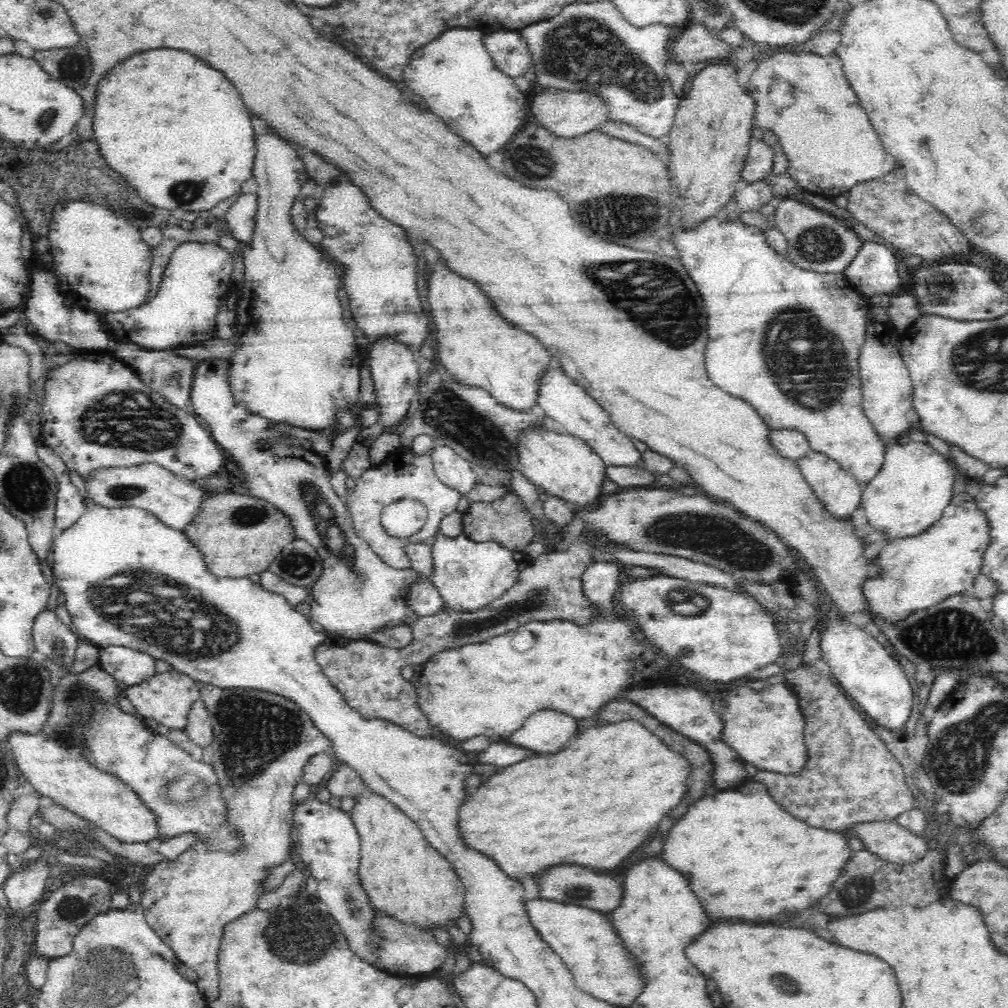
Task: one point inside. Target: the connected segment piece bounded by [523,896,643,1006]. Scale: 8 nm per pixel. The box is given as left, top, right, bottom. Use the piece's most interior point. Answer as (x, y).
(582, 937)

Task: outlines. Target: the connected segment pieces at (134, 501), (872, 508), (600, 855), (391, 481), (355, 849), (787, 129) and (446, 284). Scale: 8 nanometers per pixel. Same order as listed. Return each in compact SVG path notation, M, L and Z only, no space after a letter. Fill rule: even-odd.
M144 463L126 468L96 467L84 479L86 496L84 504L104 508L138 508L158 518L168 528L182 531L197 513L207 492L192 482L180 479L168 469L160 468L156 463Z
M911 440L904 445L900 445L899 443L887 443L880 470L874 475L874 478L871 478L867 483L865 483L866 488L862 492L861 507L867 516L867 521L870 523L870 526L873 526L873 528L875 528L878 532L881 532L888 541L898 540L898 538L912 538L914 536L924 534L924 532L926 532L930 526L932 526L935 522L938 522L938 519L942 516L943 510L950 504L956 476L958 476L959 473L963 474L953 460L950 461L950 459L944 458L942 454L936 451L936 449L933 449L927 442L924 443L922 441Z
M624 720L616 724L604 724L588 728L580 736L572 737L567 747L556 754L543 754L527 760L522 760L512 766L501 768L498 774L488 776L488 780L474 792L468 792L467 797L460 803L458 808L458 830L463 846L476 850L488 858L492 858L498 868L509 876L512 881L520 883L524 880L540 881L540 876L556 866L562 864L572 864L572 866L582 866L582 868L598 868L598 870L614 870L630 852L634 852L644 840L650 830L656 830L656 824L662 820L662 816L682 800L682 778L686 774L690 776L690 763L686 763L680 755L670 751L657 736L646 730L639 722L634 720Z
M398 448L380 465L372 466L360 478L355 480L356 487L347 492L343 501L351 516L356 534L366 542L377 557L391 567L408 568L409 560L404 553L408 544L420 544L439 532L442 518L458 508L460 496L454 487L446 486L436 475L431 461L431 453L416 455L408 448ZM400 499L412 499L419 502L427 512L424 526L412 536L395 538L384 530L382 512L389 504Z
M314 795L304 802L295 804L293 839L298 845L298 855L304 867L318 882L317 898L320 904L337 920L341 931L346 935L351 952L362 962L386 973L386 965L380 960L380 945L374 943L374 922L376 910L368 893L361 884L359 875L361 860L361 838L351 812L342 807L334 808L328 802L320 802Z
M780 52L760 58L758 68L749 80L747 90L755 102L753 122L760 130L770 129L776 134L778 144L782 146L782 152L787 158L788 170L785 173L790 174L796 188L831 197L840 195L841 192L849 192L853 186L861 182L882 178L884 174L896 168L896 158L884 152L880 137L870 124L868 113L862 108L862 103L850 88L848 80L844 80L842 64L838 58L832 58L832 56L824 58L812 52L800 52L800 54ZM778 84L788 84L792 88L794 102L791 106L782 108L770 100L772 88Z
M442 264L430 278L428 300L432 312L430 317L436 328L432 336L438 342L435 345L440 346L437 348L440 362L444 364L449 379L465 387L485 390L498 405L518 413L539 405L540 380L550 367L552 356L534 336L522 334L520 330L510 328L508 322L502 322L474 282L450 274Z

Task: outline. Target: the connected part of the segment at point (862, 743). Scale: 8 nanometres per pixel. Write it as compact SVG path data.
M803 664L783 675L786 681L796 687L798 704L805 718L803 744L806 744L807 760L804 768L796 774L758 772L754 779L766 786L772 800L790 816L808 826L841 832L854 823L890 821L910 813L915 806L915 797L910 788L906 787L902 765L890 755L888 746L872 731L862 714L854 709L845 693L823 677L814 665Z

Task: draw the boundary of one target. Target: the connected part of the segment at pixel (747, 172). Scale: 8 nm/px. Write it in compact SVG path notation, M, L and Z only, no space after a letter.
M749 138L749 148L743 163L741 178L748 182L764 180L771 174L773 150L762 139Z

